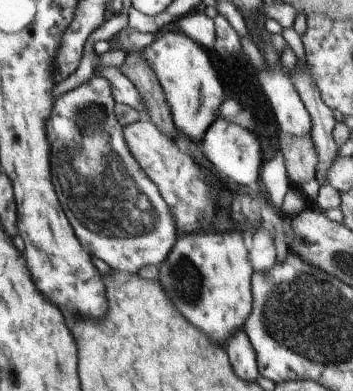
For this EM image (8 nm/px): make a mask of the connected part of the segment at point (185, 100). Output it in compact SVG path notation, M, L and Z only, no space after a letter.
M162 31L155 40L144 47L142 55L150 63L156 79L162 86L175 127L190 141L199 144L208 125L214 123L214 115L222 105L222 85L210 59L210 51L180 31Z

